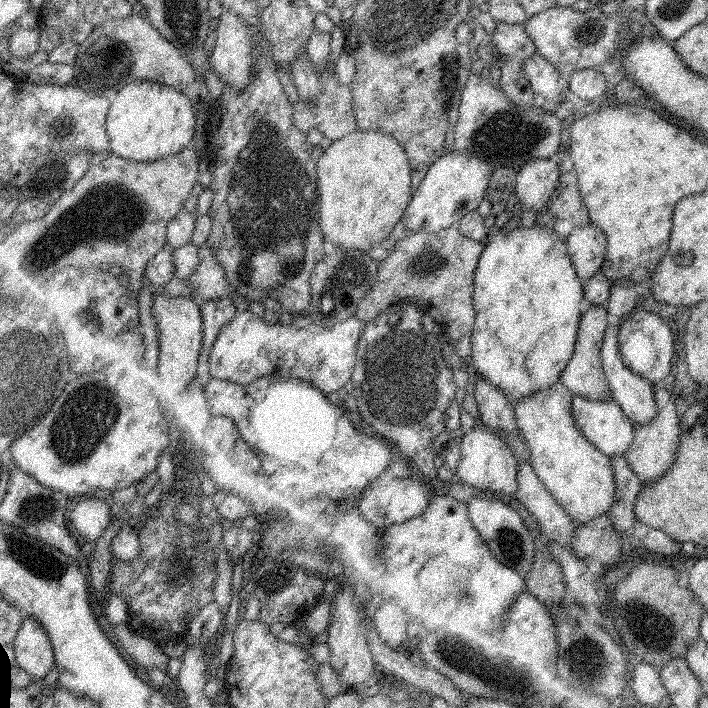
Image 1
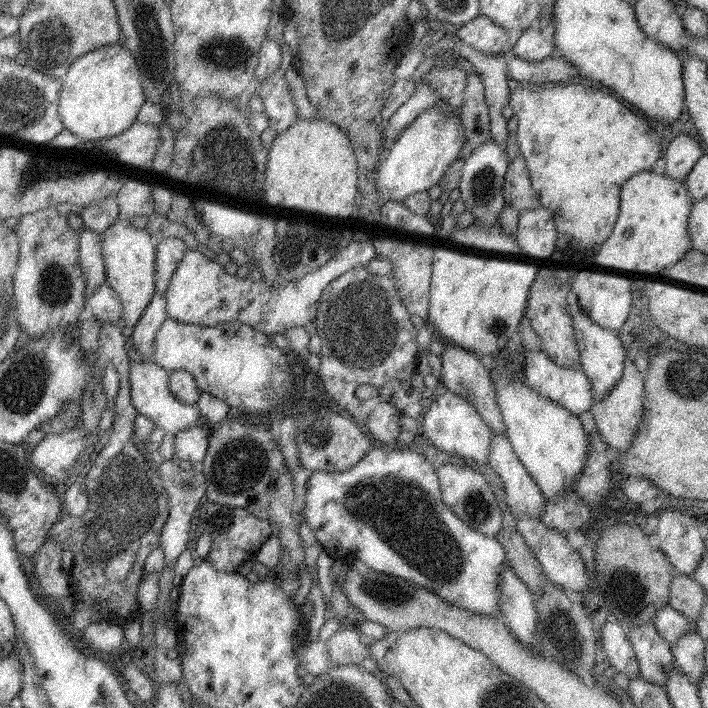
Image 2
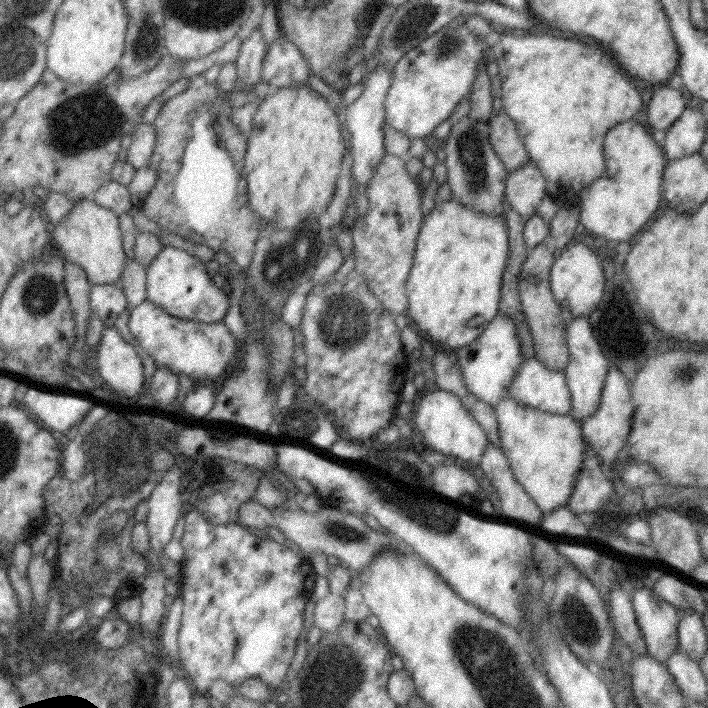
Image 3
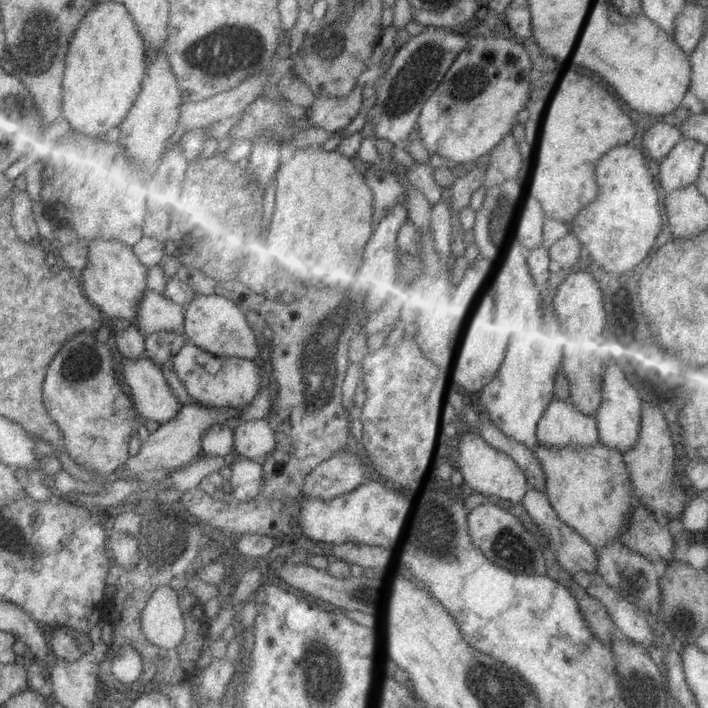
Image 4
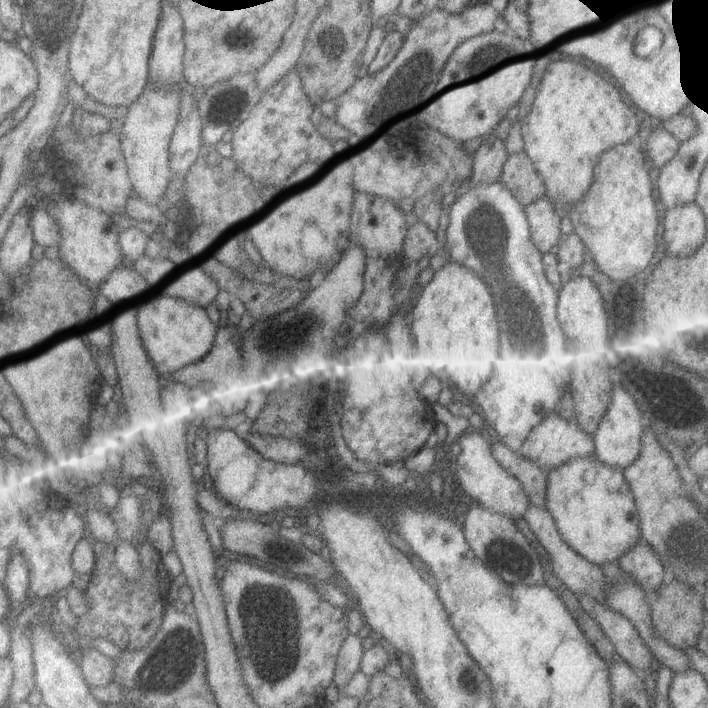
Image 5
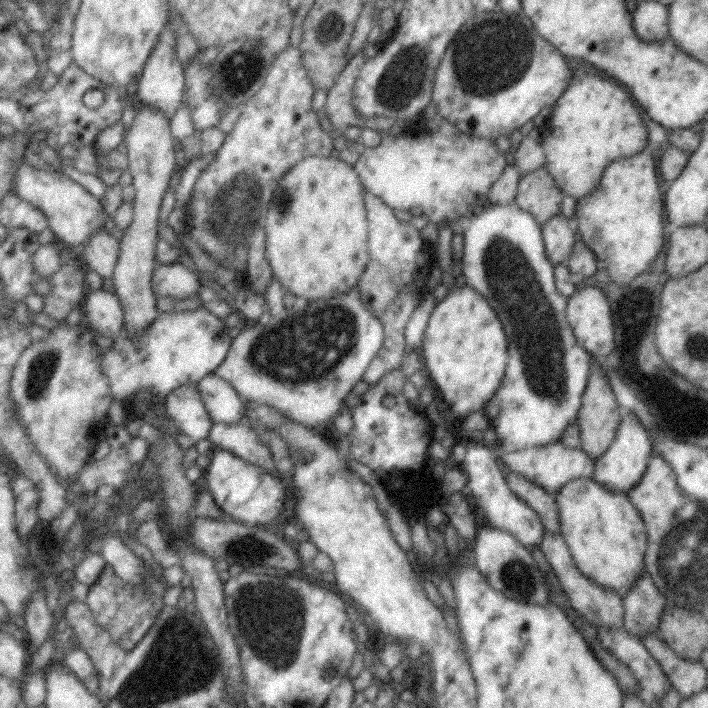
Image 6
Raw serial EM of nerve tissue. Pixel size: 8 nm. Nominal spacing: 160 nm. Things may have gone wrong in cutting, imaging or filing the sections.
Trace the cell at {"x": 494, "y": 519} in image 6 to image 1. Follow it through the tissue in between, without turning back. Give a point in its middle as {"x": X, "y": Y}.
{"x": 486, "y": 463}

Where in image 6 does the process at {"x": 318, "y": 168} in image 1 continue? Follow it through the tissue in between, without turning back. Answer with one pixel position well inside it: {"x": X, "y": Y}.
{"x": 316, "y": 228}

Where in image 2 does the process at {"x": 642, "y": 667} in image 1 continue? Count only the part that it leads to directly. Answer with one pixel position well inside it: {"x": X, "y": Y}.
{"x": 621, "y": 657}

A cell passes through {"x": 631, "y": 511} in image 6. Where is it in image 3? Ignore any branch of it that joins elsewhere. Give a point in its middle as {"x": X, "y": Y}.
{"x": 544, "y": 452}

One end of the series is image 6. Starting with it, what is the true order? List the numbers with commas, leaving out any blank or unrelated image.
6, 5, 4, 3, 2, 1

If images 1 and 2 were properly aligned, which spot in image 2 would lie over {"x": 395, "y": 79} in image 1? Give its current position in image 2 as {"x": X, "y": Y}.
{"x": 346, "y": 54}

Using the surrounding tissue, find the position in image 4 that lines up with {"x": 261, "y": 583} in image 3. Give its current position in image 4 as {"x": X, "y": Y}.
{"x": 322, "y": 657}

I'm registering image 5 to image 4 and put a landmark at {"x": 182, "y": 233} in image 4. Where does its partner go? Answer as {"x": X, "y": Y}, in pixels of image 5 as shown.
{"x": 170, "y": 224}

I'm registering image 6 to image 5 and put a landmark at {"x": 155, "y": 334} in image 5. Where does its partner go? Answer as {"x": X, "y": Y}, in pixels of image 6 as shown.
{"x": 169, "y": 349}

